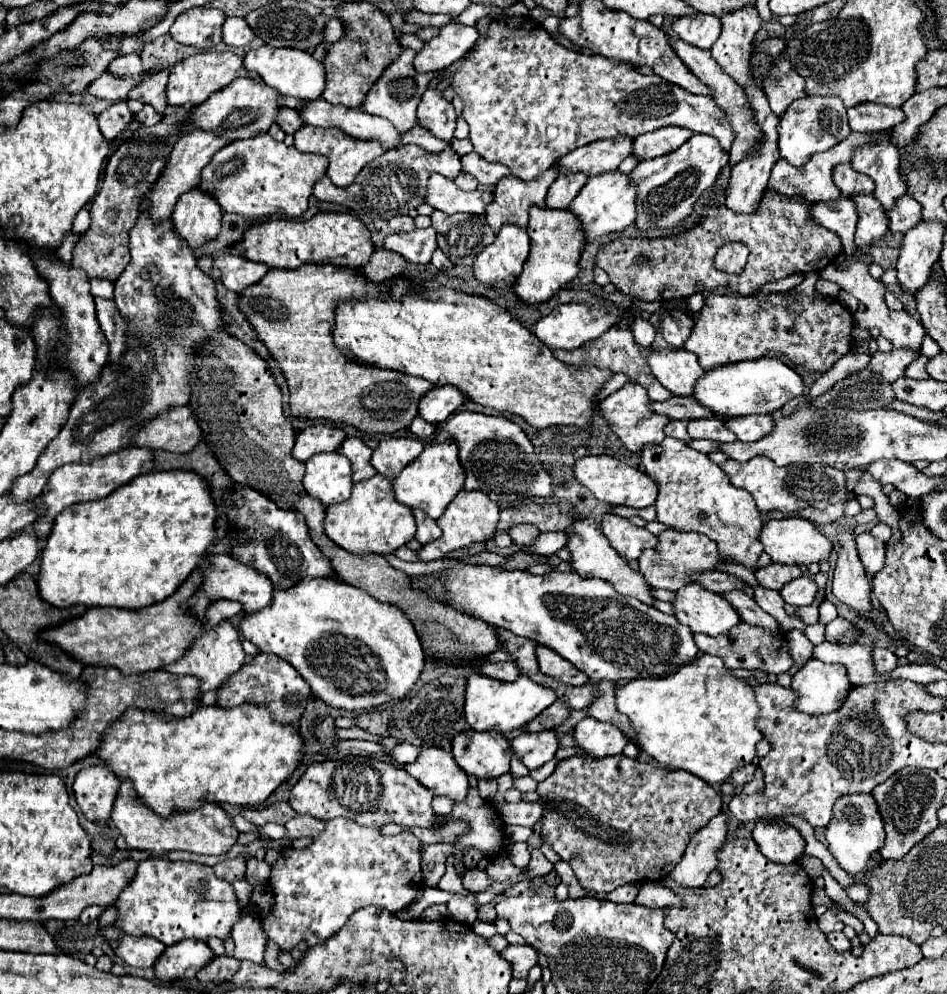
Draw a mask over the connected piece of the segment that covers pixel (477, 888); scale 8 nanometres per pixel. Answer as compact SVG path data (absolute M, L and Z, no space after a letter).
M481 868L465 870L465 874L461 876L461 880L463 880L463 886L465 886L471 894L479 894L479 892L483 892L483 890L491 884L489 876L487 876L485 870L481 870Z

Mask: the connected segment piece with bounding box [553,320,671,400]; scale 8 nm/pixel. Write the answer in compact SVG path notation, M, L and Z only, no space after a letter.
M627 320L617 322L615 326L611 326L605 334L601 334L597 340L585 344L585 348L577 348L577 352L553 352L553 356L569 366L597 366L597 368L609 368L613 372L623 372L629 376L629 380L633 384L641 384L647 390L649 400L667 400L671 396L671 392L667 388L663 388L647 370L645 370L645 360L649 356L649 350L639 348L633 342L633 334L627 326Z

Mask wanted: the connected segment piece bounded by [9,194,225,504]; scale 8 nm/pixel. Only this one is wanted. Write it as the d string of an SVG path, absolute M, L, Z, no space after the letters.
M149 194L141 198L137 224L129 232L131 262L115 282L115 304L129 320L131 330L129 350L123 356L127 366L121 372L107 368L107 374L101 372L99 382L87 384L77 394L69 420L57 438L47 444L35 468L19 476L11 486L9 498L15 504L37 498L59 466L117 452L131 442L131 430L137 430L141 422L171 406L187 406L193 374L193 354L187 352L205 342L213 330L225 328L213 278L197 268L193 250L173 234L173 220L153 222L147 208Z

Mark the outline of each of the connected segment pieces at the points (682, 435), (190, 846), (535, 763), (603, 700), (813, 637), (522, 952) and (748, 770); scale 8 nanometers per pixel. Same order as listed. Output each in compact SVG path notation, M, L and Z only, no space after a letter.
M671 420L667 426L665 426L665 434L671 436L671 438L677 438L677 440L691 440L689 434L687 434L687 422L685 420Z
M127 780L121 782L119 794L113 806L113 814L111 814L111 820L125 836L129 850L143 850L153 856L163 856L175 850L221 856L221 854L227 854L239 838L239 830L233 826L233 820L225 814L225 810L219 804L207 802L199 810L181 812L181 814L175 814L173 818L161 818L149 808L145 808L133 792L135 790L131 788L131 782Z
M545 730L545 732L535 732L535 734L519 734L517 738L511 740L513 752L525 762L529 770L541 768L545 762L549 762L557 748L557 732L555 730Z
M597 682L597 700L593 700L593 704L589 704L587 714L601 722L611 722L627 734L629 720L627 720L627 716L617 712L615 702L613 702L613 688L615 688L613 682Z
M819 622L817 624L811 624L811 626L805 626L803 628L803 634L809 638L809 642L813 646L817 646L817 644L821 644L825 640L825 626L821 626Z
M507 946L499 952L513 968L513 978L527 978L527 972L537 964L537 950L531 946Z
M745 764L745 766L737 768L737 770L731 774L731 782L733 782L733 784L747 784L749 780L753 780L753 772L755 772L755 766L753 766L753 764Z

